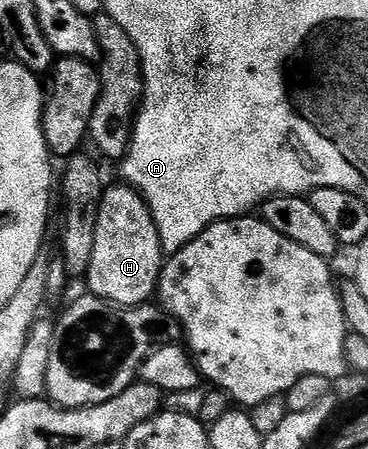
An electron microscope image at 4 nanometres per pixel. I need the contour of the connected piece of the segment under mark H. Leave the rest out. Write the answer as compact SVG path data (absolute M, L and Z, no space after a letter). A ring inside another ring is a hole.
M119 186L103 188L93 257L86 274L87 290L118 307L139 307L147 304L151 295L153 298L157 294L166 252L162 249L154 217L144 198L133 187Z

